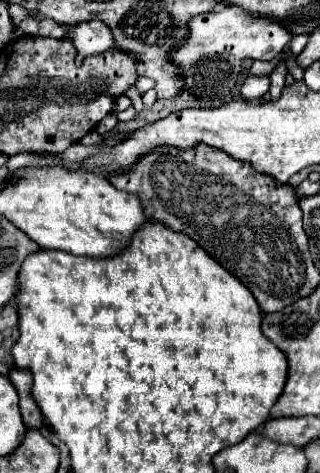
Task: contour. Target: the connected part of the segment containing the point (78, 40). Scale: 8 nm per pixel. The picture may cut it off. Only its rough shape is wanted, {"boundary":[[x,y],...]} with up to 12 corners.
{"boundary":[[101,20],[69,28],[67,38],[81,56],[101,54],[115,46]]}

